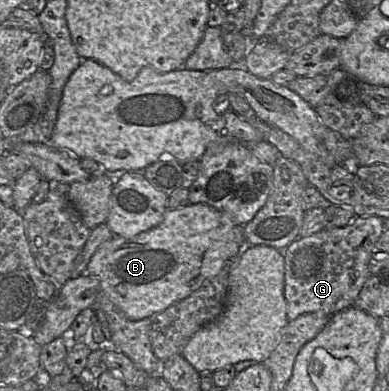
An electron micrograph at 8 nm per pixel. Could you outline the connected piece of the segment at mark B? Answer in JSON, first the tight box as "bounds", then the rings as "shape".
{"bounds":[86,203,248,321],"shape":[[[189,203],[186,206],[177,209],[167,209],[164,213],[164,218],[159,225],[147,231],[141,232],[131,238],[124,238],[114,235],[111,239],[104,242],[96,250],[88,262],[86,274],[94,276],[99,280],[102,293],[104,293],[117,306],[117,308],[125,314],[126,317],[133,321],[139,321],[143,318],[151,317],[154,314],[162,312],[174,303],[188,297],[194,291],[199,289],[206,280],[216,276],[227,264],[227,262],[235,259],[241,253],[241,247],[243,244],[248,244],[245,242],[243,227],[244,226],[237,226],[227,213],[217,210],[205,203]]]}

